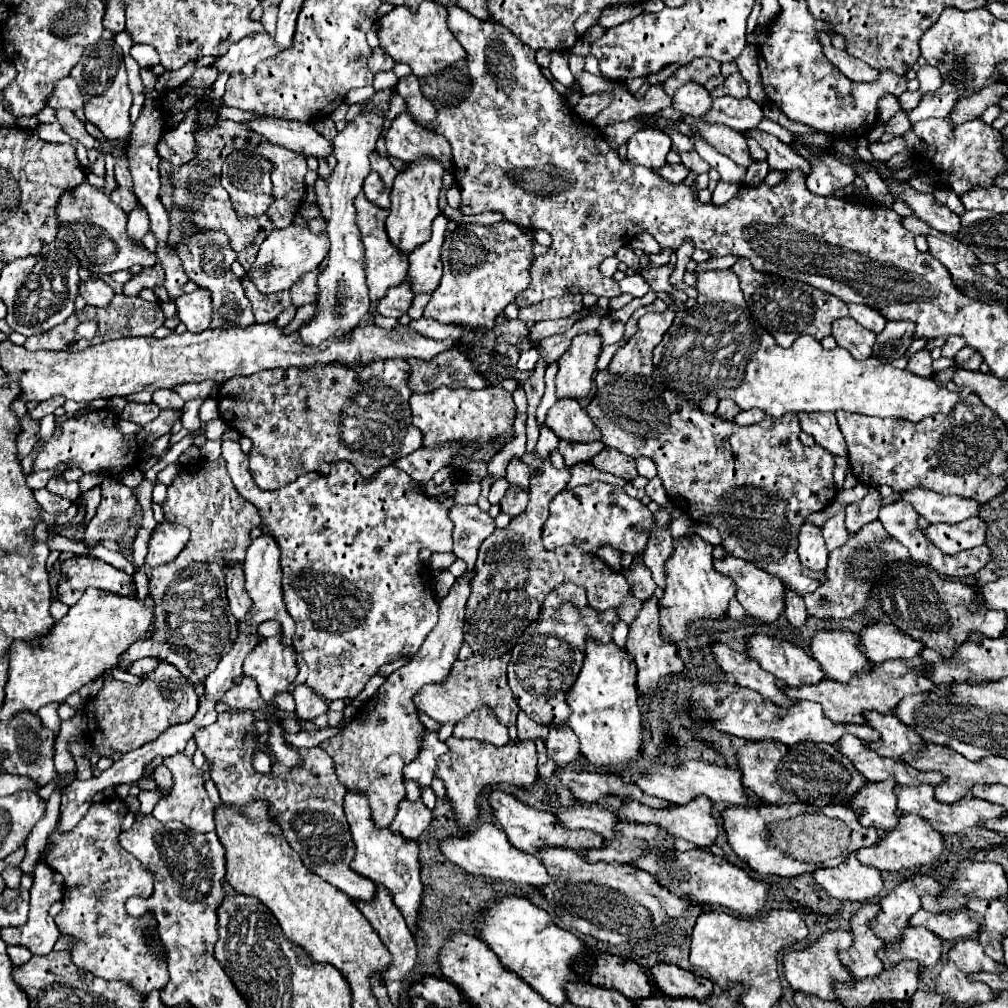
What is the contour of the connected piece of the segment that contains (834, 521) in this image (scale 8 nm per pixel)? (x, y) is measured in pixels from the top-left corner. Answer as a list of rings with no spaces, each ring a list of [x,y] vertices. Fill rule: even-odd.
[[[836,512],[832,518],[828,518],[822,526],[822,532],[824,532],[824,540],[826,540],[826,546],[828,550],[834,550],[834,548],[840,548],[848,542],[848,530],[844,526],[844,512]]]

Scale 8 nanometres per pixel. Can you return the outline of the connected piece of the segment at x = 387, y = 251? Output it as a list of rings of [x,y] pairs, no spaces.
[[[360,192],[354,200],[354,208],[356,208],[356,224],[360,228],[360,234],[362,234],[362,244],[364,244],[364,272],[366,272],[366,286],[368,286],[368,294],[370,294],[370,300],[378,302],[384,298],[386,290],[390,286],[396,286],[396,284],[402,284],[406,280],[406,272],[408,272],[408,258],[396,250],[386,232],[384,232],[384,222],[386,222],[386,216],[388,216],[388,210],[384,208],[378,208],[376,204],[368,202],[366,196]]]

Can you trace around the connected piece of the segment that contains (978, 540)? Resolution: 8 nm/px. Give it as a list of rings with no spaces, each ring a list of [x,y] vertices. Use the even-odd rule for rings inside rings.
[[[968,518],[958,524],[930,524],[922,532],[944,554],[956,554],[968,548],[976,548],[986,540],[984,520],[980,518]]]

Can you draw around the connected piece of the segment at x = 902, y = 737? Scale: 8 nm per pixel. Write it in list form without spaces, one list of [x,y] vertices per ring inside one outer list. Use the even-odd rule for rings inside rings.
[[[868,710],[868,712],[862,712],[862,716],[866,724],[880,734],[878,742],[866,744],[878,756],[896,760],[902,754],[916,752],[916,748],[924,744],[924,740],[916,732],[912,732],[912,728],[904,728],[904,724],[900,724],[900,720],[896,720],[894,714],[880,714],[880,712]]]

